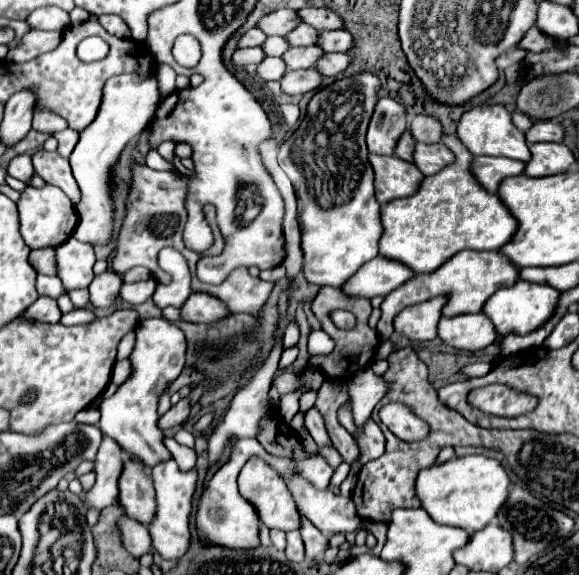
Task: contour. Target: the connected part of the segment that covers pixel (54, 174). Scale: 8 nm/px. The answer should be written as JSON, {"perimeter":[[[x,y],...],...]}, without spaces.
{"perimeter":[[[38,150],[34,152],[32,160],[34,160],[36,174],[40,174],[46,180],[46,184],[62,188],[74,204],[80,200],[80,190],[70,172],[70,164],[66,158],[62,158],[58,152]]]}

